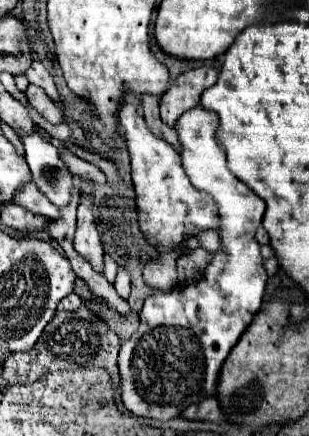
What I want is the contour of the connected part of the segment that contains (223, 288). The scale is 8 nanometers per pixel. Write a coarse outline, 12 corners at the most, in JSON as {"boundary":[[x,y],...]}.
{"boundary":[[217,112],[173,128],[221,250],[149,296],[119,348],[123,404],[171,420],[215,396],[261,310],[265,202],[227,168]]}

